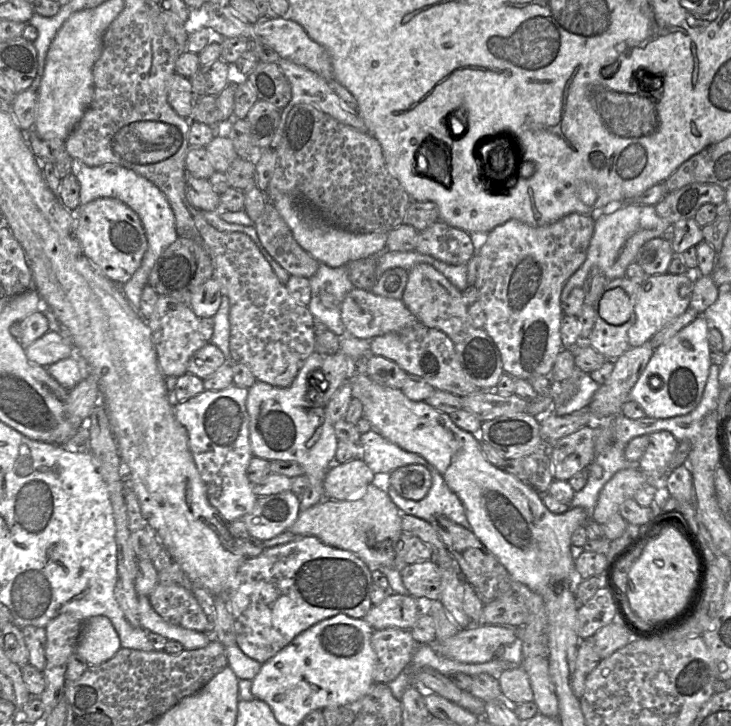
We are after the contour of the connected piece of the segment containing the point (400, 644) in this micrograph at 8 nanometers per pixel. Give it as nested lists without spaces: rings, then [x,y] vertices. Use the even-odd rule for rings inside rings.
[[[386,628],[373,631],[371,646],[376,653],[374,683],[393,681],[411,663],[417,644],[410,630]]]

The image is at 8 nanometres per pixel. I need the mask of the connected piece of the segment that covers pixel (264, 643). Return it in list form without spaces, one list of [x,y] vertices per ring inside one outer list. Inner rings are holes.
[[[303,536],[286,544],[267,548],[256,557],[246,558],[226,594],[237,646],[246,656],[263,664],[300,633],[324,619],[338,614],[364,618],[372,607],[371,572],[352,552],[326,545],[314,536]]]

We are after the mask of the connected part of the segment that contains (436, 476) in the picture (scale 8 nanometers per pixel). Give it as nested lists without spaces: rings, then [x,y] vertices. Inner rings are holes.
[[[430,465],[428,470],[432,476],[432,485],[427,495],[419,501],[400,496],[392,486],[385,483],[385,479],[378,479],[378,483],[385,485],[385,492],[400,509],[401,514],[413,515],[427,522],[432,521],[439,515],[444,515],[455,523],[471,530],[465,508],[459,497],[450,490],[437,469]]]

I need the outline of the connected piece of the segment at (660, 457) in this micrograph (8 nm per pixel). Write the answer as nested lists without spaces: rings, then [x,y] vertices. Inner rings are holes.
[[[668,431],[649,434],[649,443],[637,467],[650,477],[666,478],[666,465],[678,446],[678,440]]]

